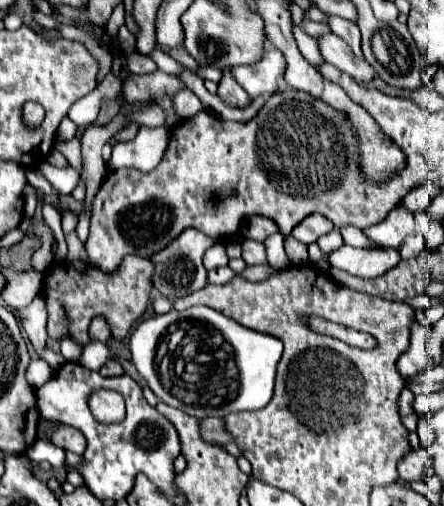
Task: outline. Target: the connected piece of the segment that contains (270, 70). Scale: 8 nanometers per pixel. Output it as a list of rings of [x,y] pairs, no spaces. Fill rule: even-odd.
[[[268,46],[268,52],[264,52],[260,62],[234,68],[232,76],[250,98],[270,96],[278,92],[278,78],[284,76],[284,56],[274,46]]]

